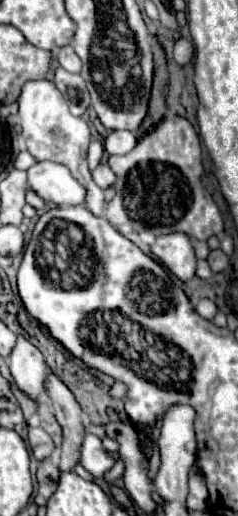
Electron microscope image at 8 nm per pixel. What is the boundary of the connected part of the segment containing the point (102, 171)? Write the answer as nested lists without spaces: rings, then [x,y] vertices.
[[[99,163],[97,169],[93,171],[93,179],[101,189],[107,189],[107,187],[111,187],[115,183],[115,173],[109,169],[107,163]]]

